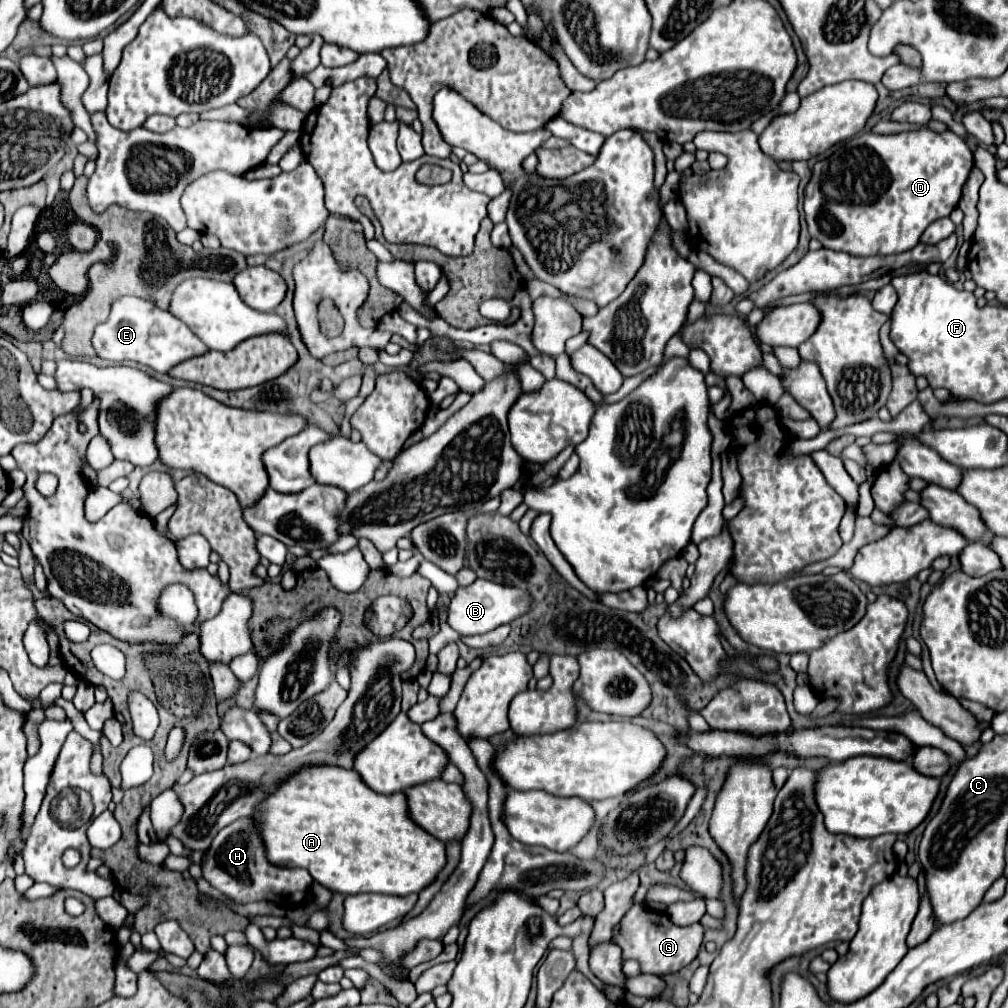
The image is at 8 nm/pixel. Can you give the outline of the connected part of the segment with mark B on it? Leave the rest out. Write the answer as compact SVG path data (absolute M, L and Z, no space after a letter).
M478 578L468 587L458 587L454 595L450 597L450 613L448 613L448 625L460 635L482 635L488 633L500 625L512 623L520 615L526 615L532 609L532 597L524 589L508 587L497 584L487 579Z

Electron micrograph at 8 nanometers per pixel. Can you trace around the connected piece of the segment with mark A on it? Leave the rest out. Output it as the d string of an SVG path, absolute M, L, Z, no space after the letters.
M314 765L314 769L302 769L302 773L298 773L298 777L290 777L290 781L286 781L286 785L282 785L282 789L278 789L278 793L270 793L270 797L266 797L266 801L262 801L262 805L258 805L258 809L254 809L252 817L258 819L258 833L262 833L266 859L272 865L290 867L290 869L302 867L312 875L312 879L316 883L320 883L322 887L326 887L330 891L344 893L344 895L354 895L354 893L386 893L386 895L420 893L426 885L430 885L430 881L436 879L440 869L446 865L446 847L444 847L444 843L438 841L436 837L432 837L430 833L426 833L424 829L420 829L408 817L406 795L404 793L390 793L390 795L376 793L368 785L364 785L364 781L360 779L360 775L354 769L334 769L334 765Z

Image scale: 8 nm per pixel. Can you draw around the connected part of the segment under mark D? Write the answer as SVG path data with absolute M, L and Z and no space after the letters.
M920 129L894 135L854 135L842 149L836 149L830 157L818 161L812 169L812 177L804 189L804 217L808 231L826 249L844 251L854 257L908 251L918 245L920 235L930 223L948 217L958 205L972 165L974 157L970 147L950 129L946 133Z

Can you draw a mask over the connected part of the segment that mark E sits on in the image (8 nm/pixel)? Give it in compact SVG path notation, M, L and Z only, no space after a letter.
M118 297L118 301L110 305L110 317L104 325L94 329L92 345L100 359L112 363L134 361L158 373L168 373L174 365L208 351L208 347L180 319L138 297Z

